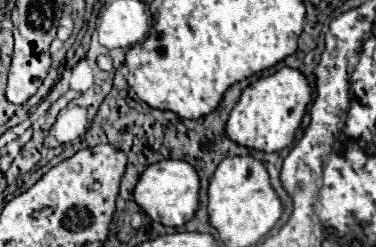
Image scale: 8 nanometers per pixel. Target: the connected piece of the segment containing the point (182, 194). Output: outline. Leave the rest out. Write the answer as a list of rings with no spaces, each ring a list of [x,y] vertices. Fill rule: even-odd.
[[[163,160],[157,164],[151,164],[139,178],[135,186],[135,202],[145,210],[147,216],[151,216],[155,222],[163,226],[179,228],[185,222],[193,218],[193,214],[199,210],[199,176],[197,170],[185,162],[185,160]]]

